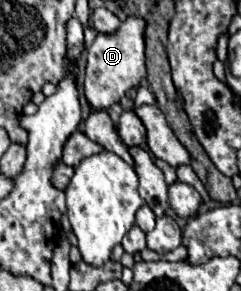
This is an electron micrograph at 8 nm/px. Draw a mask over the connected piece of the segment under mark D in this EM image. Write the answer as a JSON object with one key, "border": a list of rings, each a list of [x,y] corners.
{"border":[[[128,16],[112,34],[98,34],[88,48],[88,66],[84,94],[94,110],[106,110],[116,104],[130,88],[138,86],[146,76],[144,66],[144,28],[146,22],[138,16]]]}

